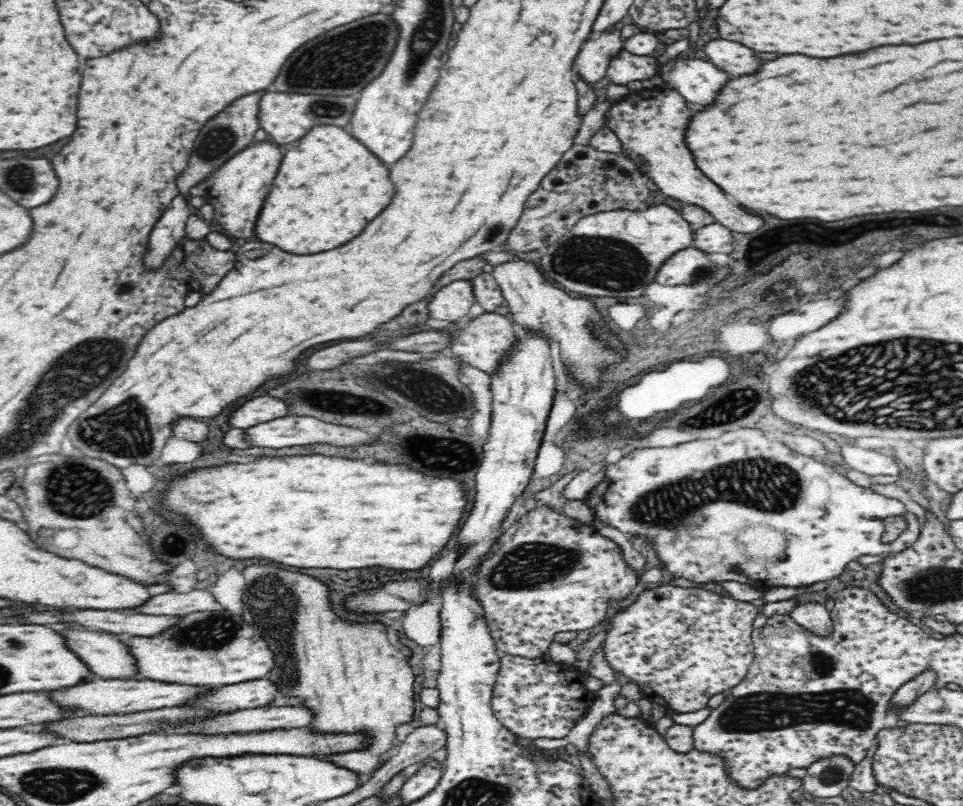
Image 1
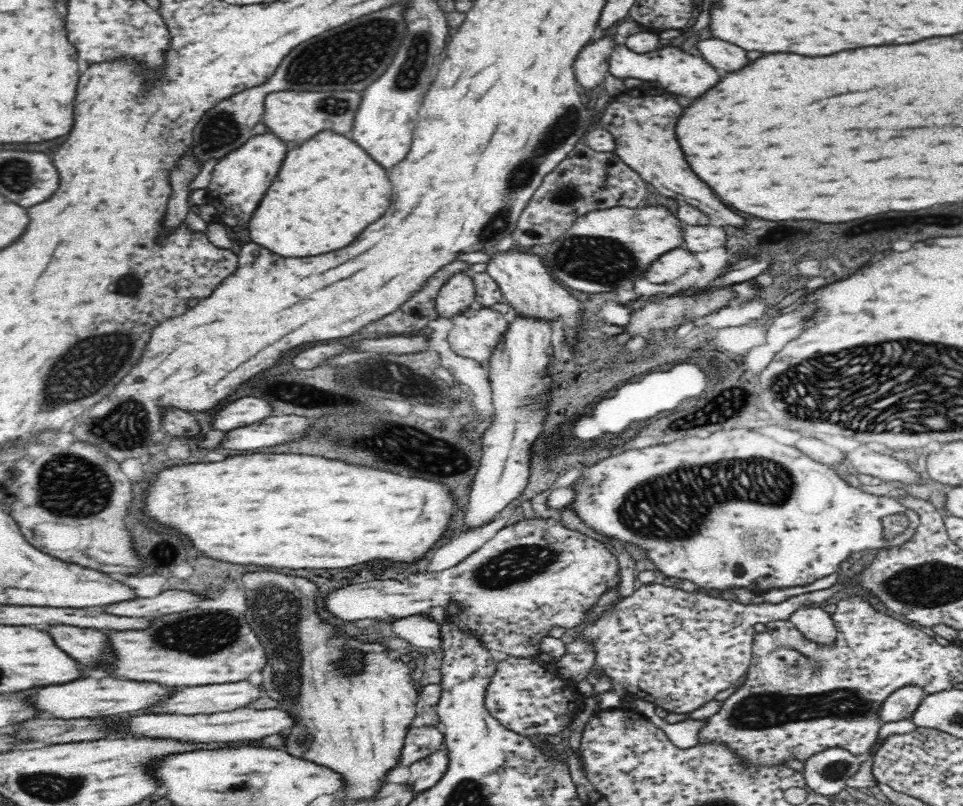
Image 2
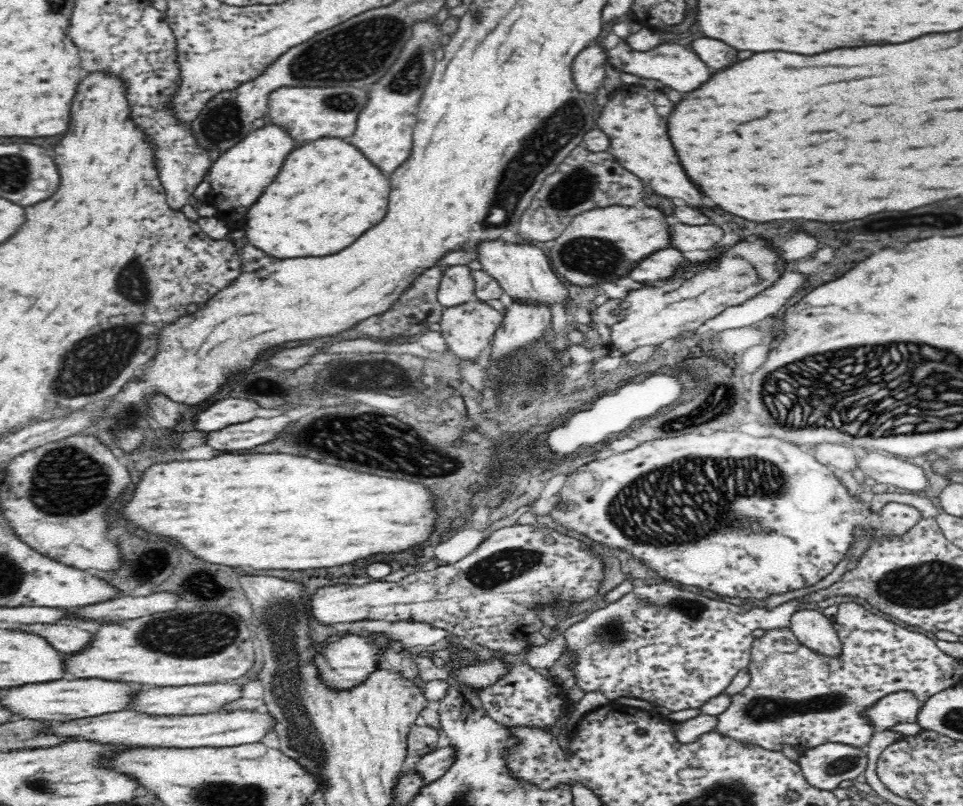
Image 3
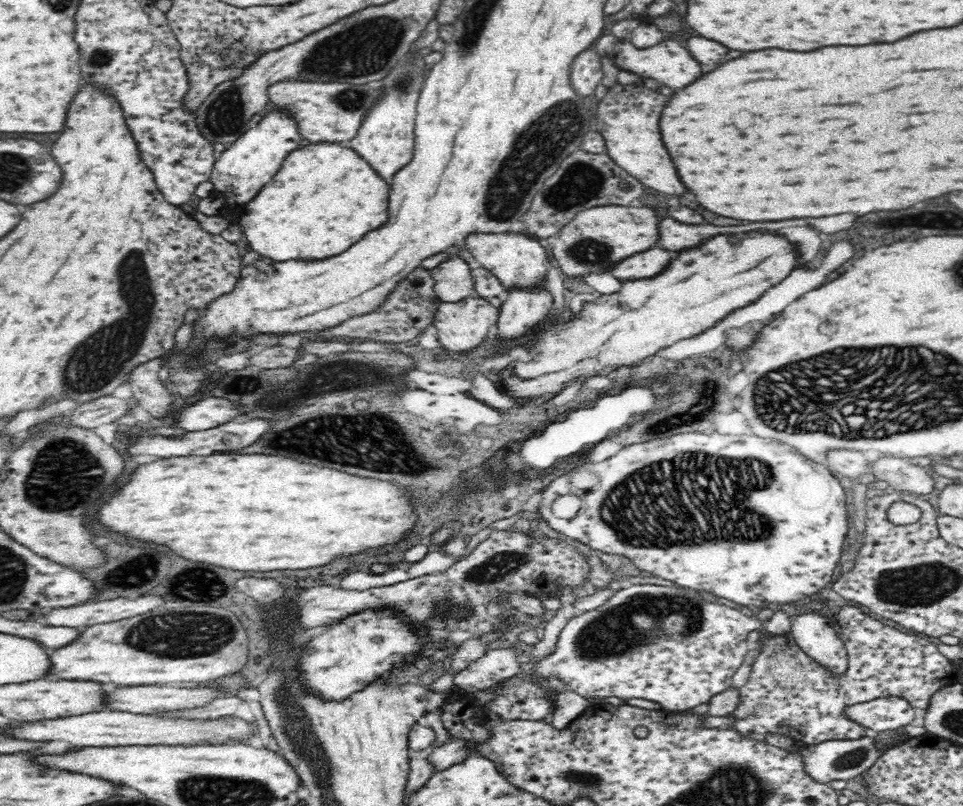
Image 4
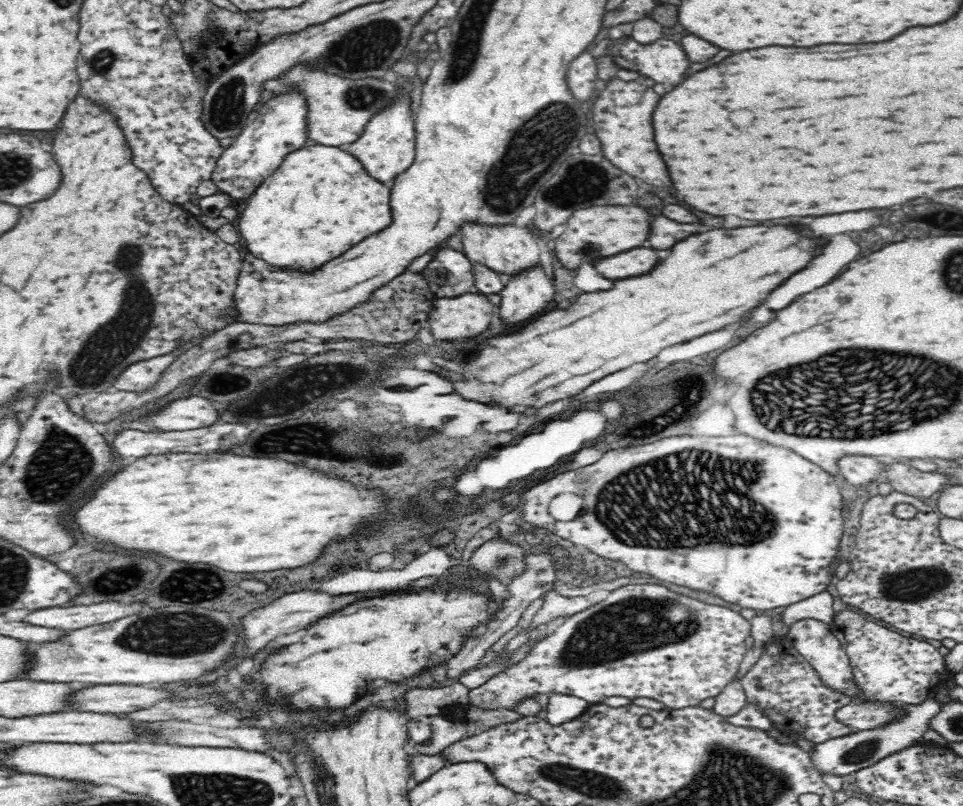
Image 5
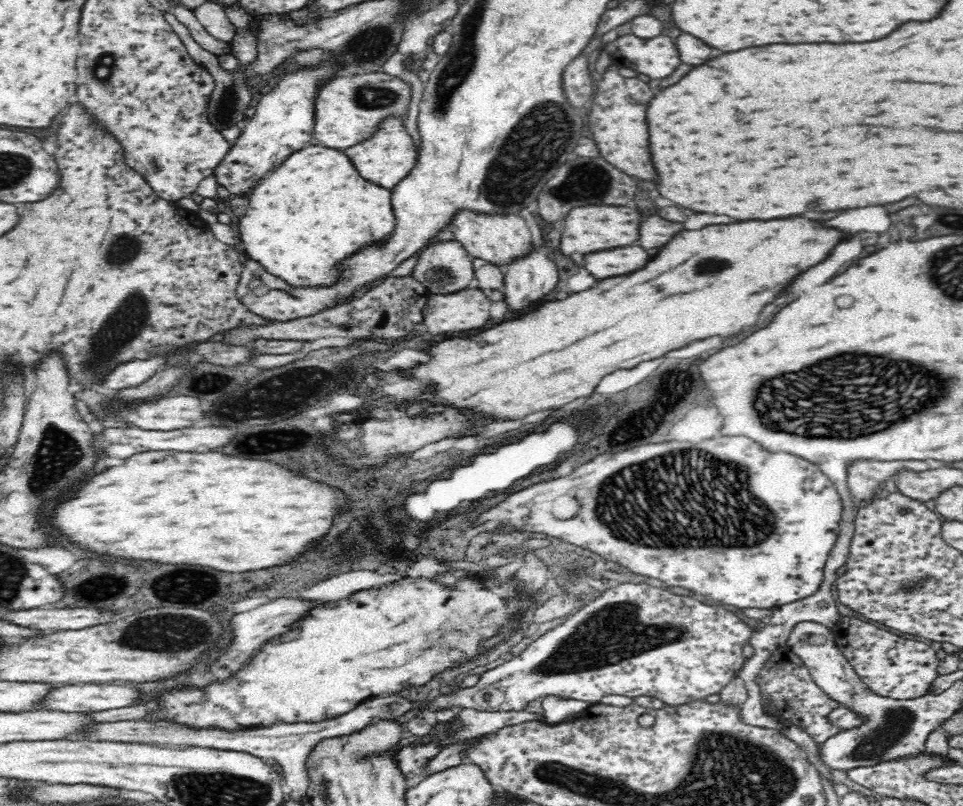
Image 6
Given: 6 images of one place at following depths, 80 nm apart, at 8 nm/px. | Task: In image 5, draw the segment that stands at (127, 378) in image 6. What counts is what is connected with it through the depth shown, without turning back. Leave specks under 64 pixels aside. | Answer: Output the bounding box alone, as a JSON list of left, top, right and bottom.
[114,347,182,392]

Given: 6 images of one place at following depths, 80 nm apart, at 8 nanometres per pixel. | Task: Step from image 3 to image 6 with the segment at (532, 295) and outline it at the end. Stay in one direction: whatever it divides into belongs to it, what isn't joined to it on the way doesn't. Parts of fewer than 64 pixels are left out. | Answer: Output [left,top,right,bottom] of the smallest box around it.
[448,209,532,264]

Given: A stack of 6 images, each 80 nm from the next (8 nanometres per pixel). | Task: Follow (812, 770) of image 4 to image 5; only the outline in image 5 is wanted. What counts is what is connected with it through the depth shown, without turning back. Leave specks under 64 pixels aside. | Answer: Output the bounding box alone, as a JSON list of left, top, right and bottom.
[809,697,943,776]

